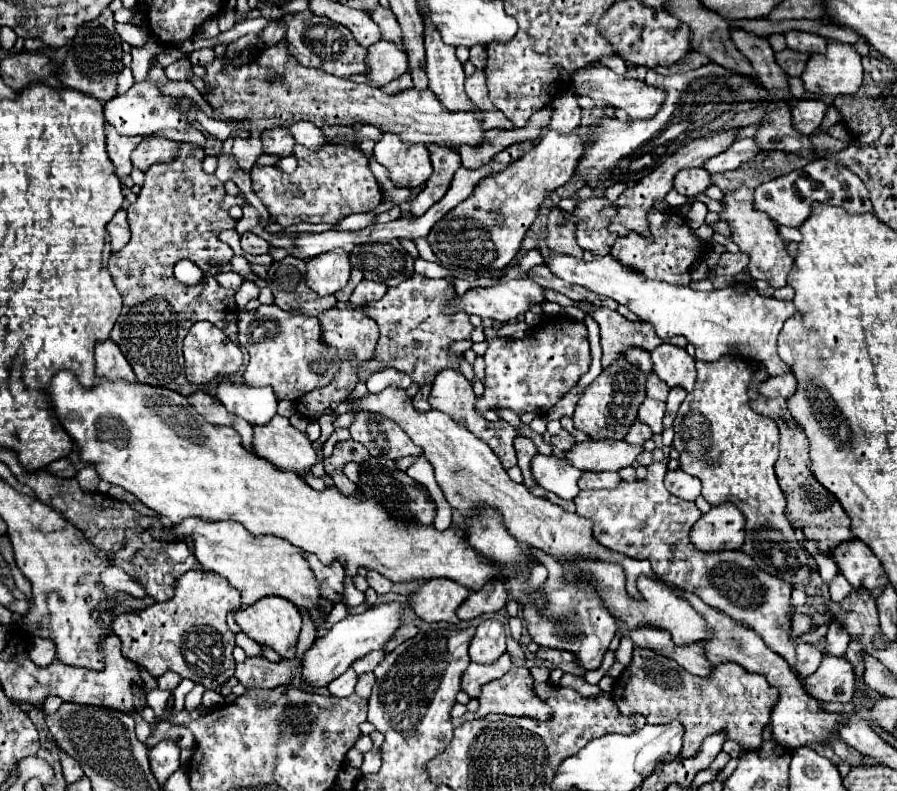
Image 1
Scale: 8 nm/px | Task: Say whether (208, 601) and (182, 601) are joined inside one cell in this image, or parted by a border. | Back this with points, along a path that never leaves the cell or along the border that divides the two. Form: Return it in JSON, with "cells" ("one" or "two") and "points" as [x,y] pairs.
{"cells":"one","points":[[195,601]]}

